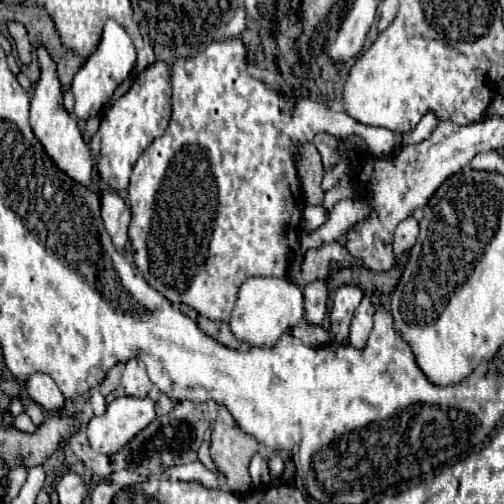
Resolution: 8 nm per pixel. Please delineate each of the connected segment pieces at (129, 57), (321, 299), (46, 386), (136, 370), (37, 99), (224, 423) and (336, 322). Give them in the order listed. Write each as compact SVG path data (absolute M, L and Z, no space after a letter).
M108 19L104 25L100 45L86 59L86 63L80 67L80 71L74 75L74 81L72 81L72 93L76 97L74 113L80 119L90 119L90 117L98 115L102 111L102 107L108 103L108 99L112 97L114 89L130 75L134 63L136 63L136 49L134 49L130 35L124 31L124 27L120 23L116 23L114 19Z
M314 281L306 287L302 287L304 295L304 321L308 325L322 325L322 319L326 315L326 283L324 281Z
M34 373L32 383L36 383L36 403L42 405L48 413L56 413L64 407L64 395L50 375Z
M130 359L122 373L122 387L130 397L146 397L152 391L152 383L146 375L144 365L138 359Z
M42 45L36 49L36 59L38 59L38 65L40 65L40 79L36 83L36 89L34 89L34 95L32 95L32 101L30 101L30 127L32 127L34 135L38 137L38 141L44 145L50 159L66 175L70 175L74 181L88 185L92 165L94 165L92 153L82 139L78 123L64 109L64 103L62 103L64 95L62 95L60 81L58 81L58 75L56 75L56 63L52 61L46 47L42 47Z
M220 405L218 407L218 417L212 425L212 443L210 443L210 453L212 453L212 461L216 463L218 471L224 475L226 485L232 493L240 495L240 497L248 497L252 493L252 481L248 475L248 463L250 457L258 451L258 441L252 435L246 435L234 421L234 417L230 415L230 411Z
M340 287L334 295L334 305L330 311L330 337L336 343L346 343L350 337L350 319L358 303L362 301L362 291L356 287Z

